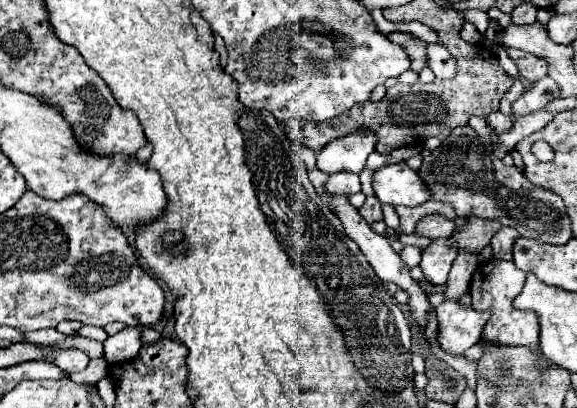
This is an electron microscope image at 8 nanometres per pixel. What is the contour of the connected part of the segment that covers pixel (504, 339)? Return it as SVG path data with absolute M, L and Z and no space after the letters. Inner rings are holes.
M490 259L478 265L470 281L470 295L472 295L472 307L476 311L490 311L490 319L482 331L482 341L488 341L492 345L528 347L532 351L538 349L538 317L532 311L518 311L512 307L512 301L522 291L524 281L526 273L516 269L514 261Z

